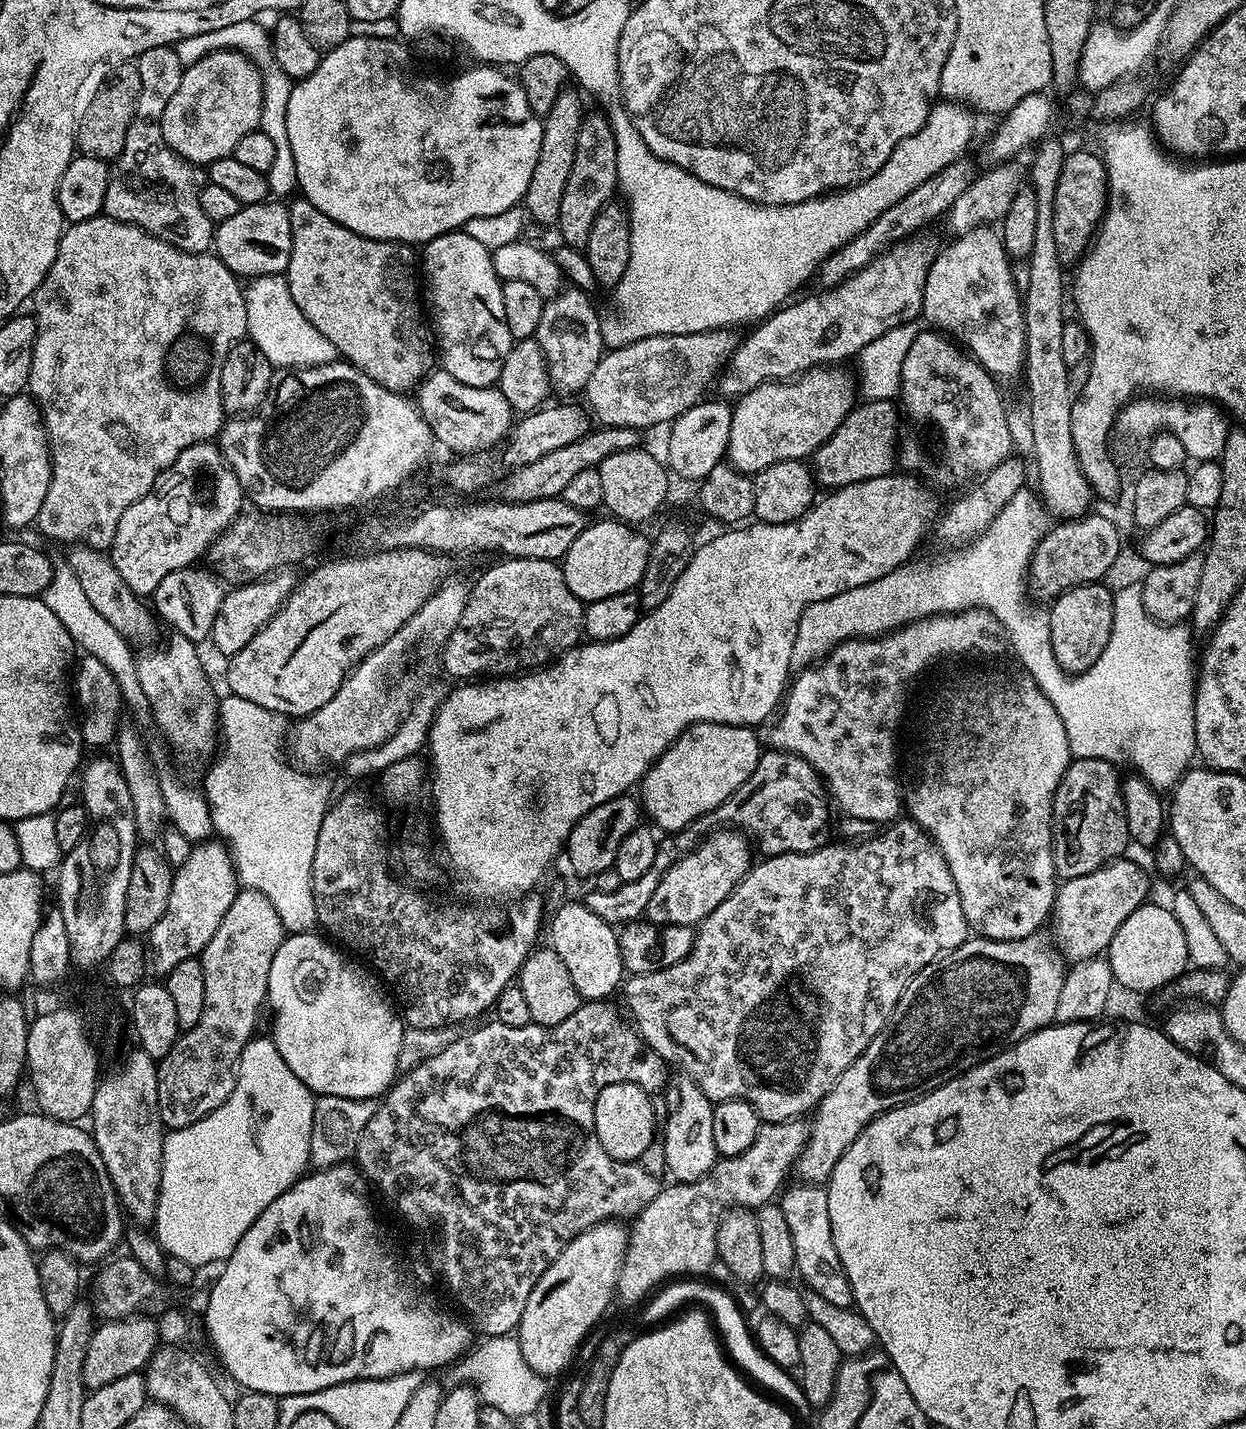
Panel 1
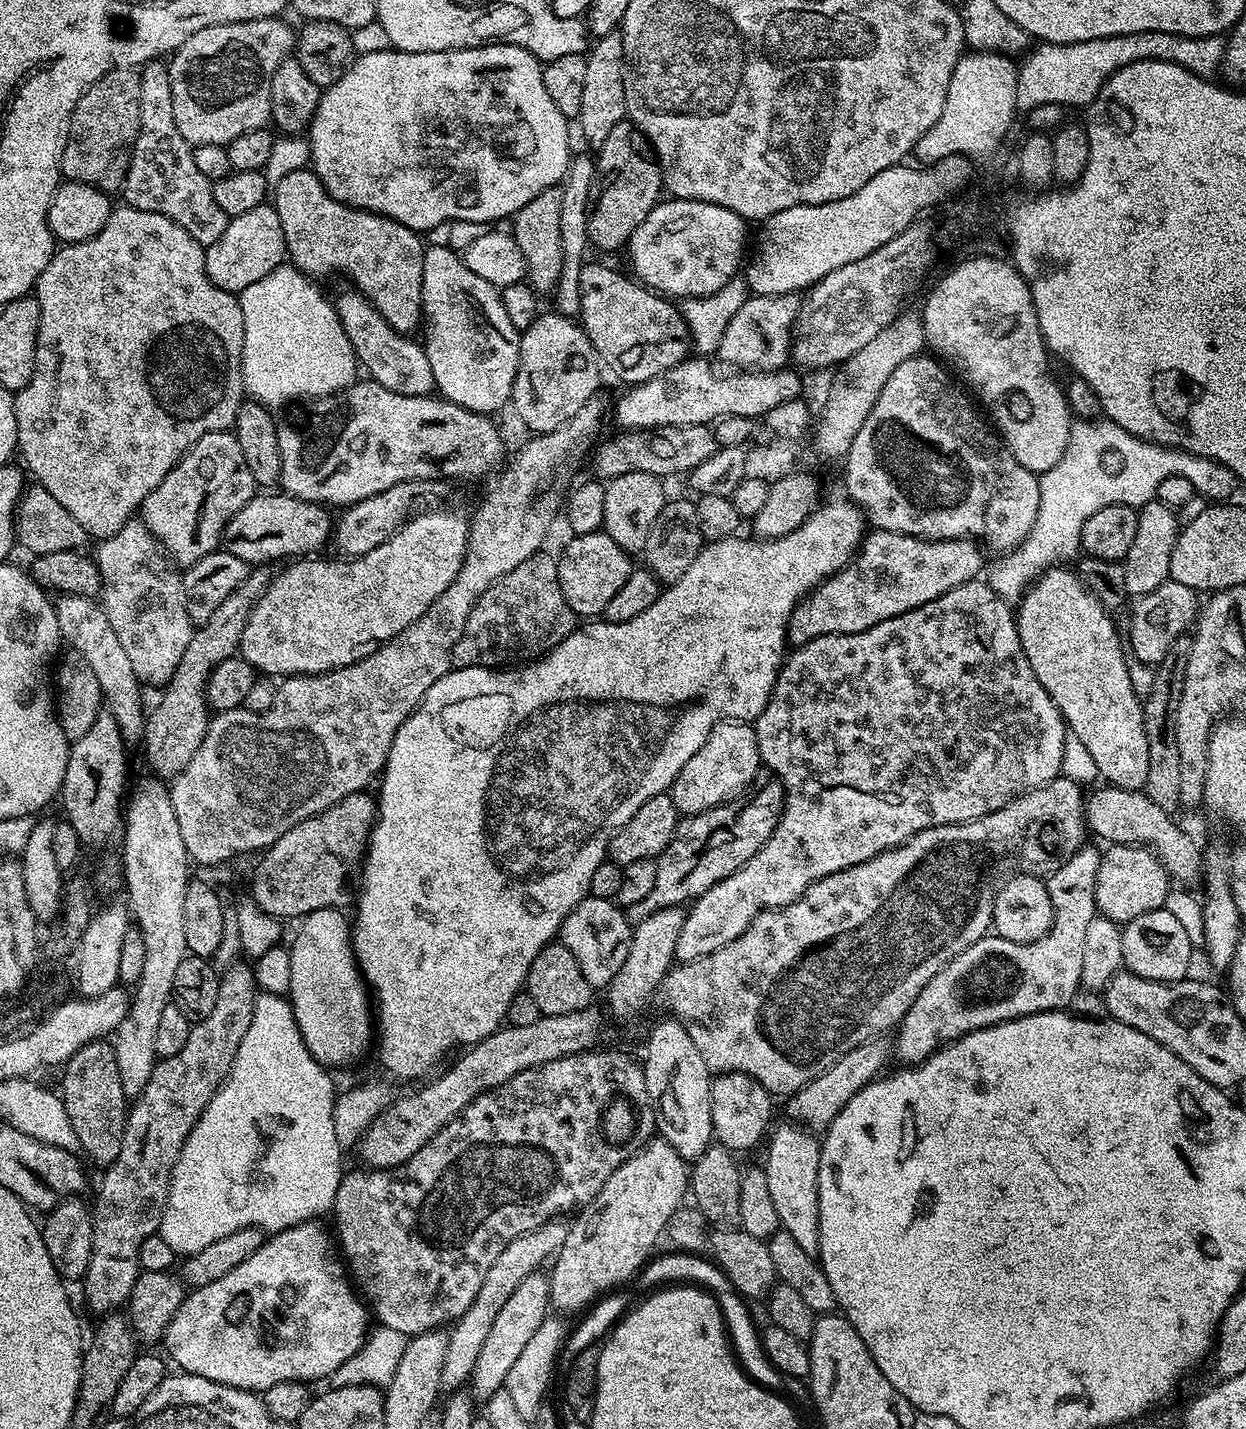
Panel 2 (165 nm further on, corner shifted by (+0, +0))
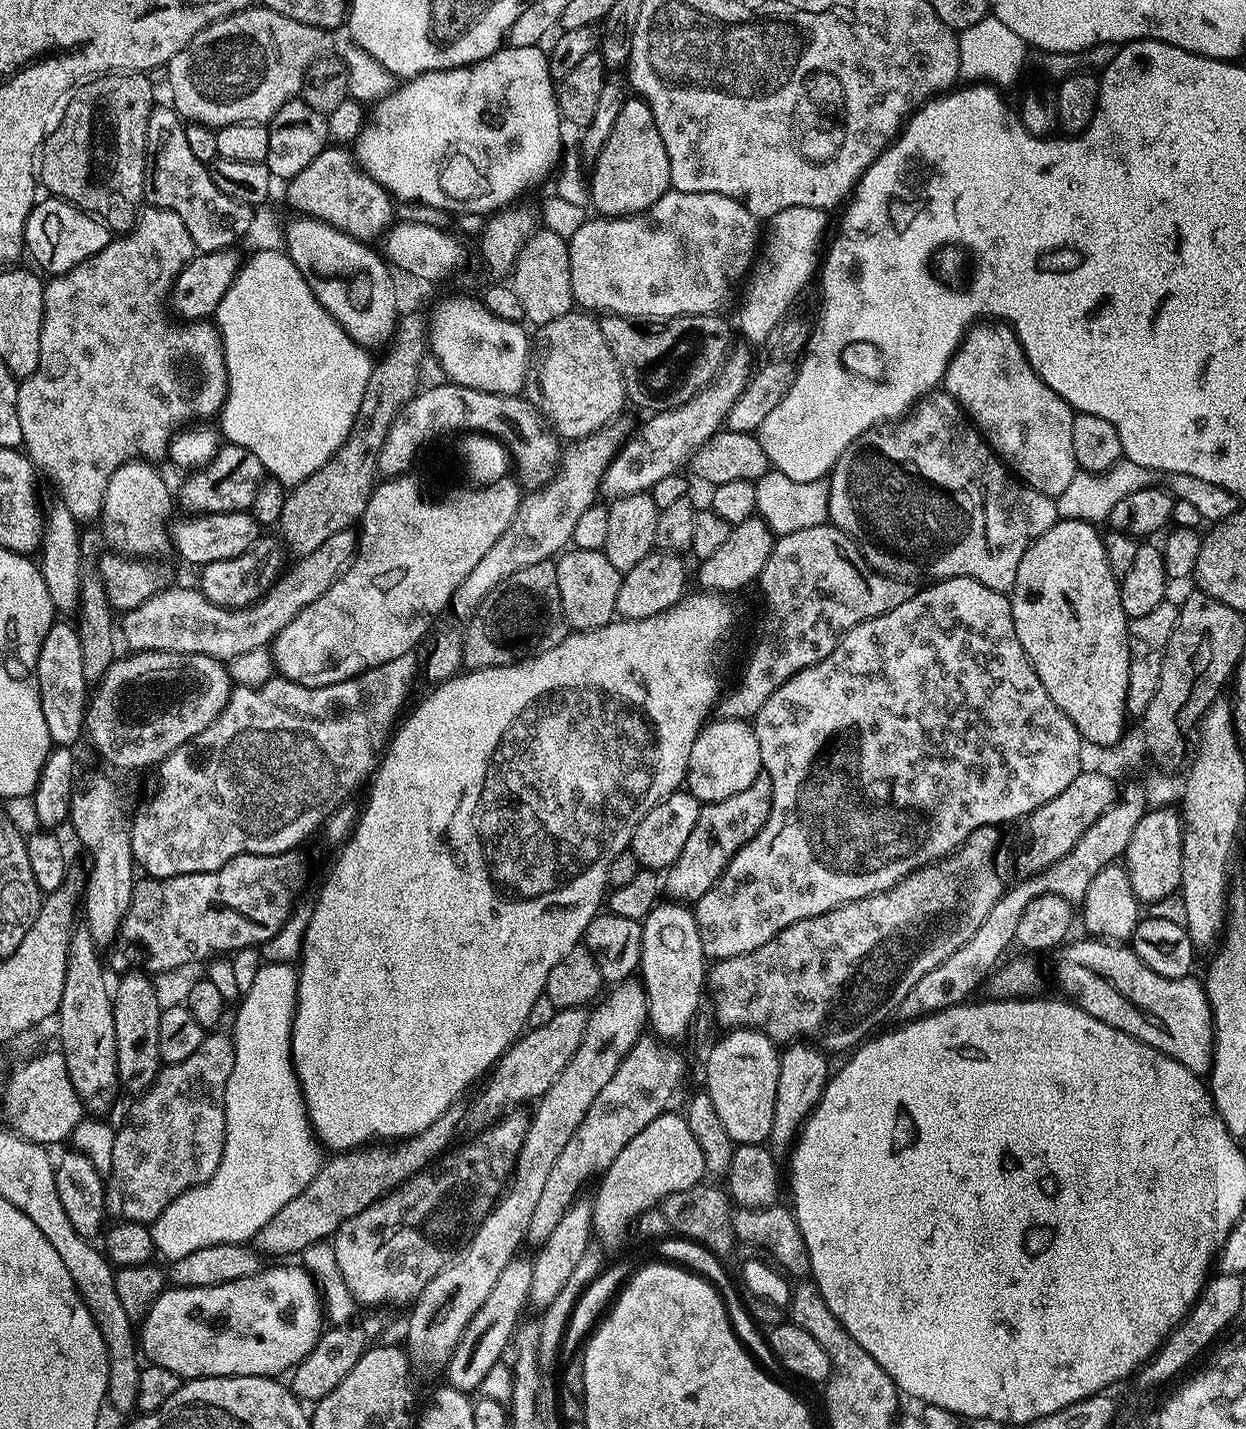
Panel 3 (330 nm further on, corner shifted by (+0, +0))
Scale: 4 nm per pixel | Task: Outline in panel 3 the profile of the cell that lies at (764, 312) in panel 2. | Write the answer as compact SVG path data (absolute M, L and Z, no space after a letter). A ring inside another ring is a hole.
M735 347L724 361L719 374L708 387L691 399L676 407L670 406L663 411L649 415L649 420L629 435L620 446L620 451L610 462L600 483L600 492L608 498L619 498L648 492L652 487L662 482L662 478L679 473L691 461L697 452L712 436L721 431L727 421L729 410L741 396L749 378L754 371L754 359L749 347Z

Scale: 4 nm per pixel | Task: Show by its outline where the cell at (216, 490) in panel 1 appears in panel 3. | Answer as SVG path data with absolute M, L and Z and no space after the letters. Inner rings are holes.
M229 443L221 446L207 465L189 471L185 476L188 477L180 492L178 488L178 504L192 514L242 512L251 509L258 494L258 486L266 479L262 462L258 462L258 454L250 454L250 450Z

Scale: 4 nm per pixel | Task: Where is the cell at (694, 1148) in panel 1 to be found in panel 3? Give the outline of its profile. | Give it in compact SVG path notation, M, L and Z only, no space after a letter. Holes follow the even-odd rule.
M684 902L657 903L650 910L650 914L642 923L642 954L638 969L639 979L644 985L648 995L648 1024L651 1031L661 1041L676 1042L679 1036L688 1032L696 1011L700 1008L700 995L706 992L706 957L702 950L702 940L698 938L698 922L695 911Z

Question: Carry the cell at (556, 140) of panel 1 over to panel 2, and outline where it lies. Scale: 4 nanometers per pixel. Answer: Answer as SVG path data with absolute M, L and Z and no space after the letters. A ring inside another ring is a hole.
M553 186L532 196L522 210L511 217L510 235L518 242L526 269L527 283L537 293L551 293L562 274L562 187Z

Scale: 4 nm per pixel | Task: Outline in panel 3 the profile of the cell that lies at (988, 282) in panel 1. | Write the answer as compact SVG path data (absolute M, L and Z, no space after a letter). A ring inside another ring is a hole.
M973 324L946 370L942 388L954 397L989 448L1029 488L1055 498L1070 486L1078 471L1074 438L1070 438L1072 407L1038 378L1010 325Z

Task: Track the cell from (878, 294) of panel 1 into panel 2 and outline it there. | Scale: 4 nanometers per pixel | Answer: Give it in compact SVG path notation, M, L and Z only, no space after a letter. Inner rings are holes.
M696 358L700 360L684 360L679 364L679 362L673 363L670 370L666 370L662 374L658 374L654 378L650 378L646 382L641 384L633 384L627 389L628 393L621 398L616 404L616 420L621 425L619 426L624 430L635 430L638 428L661 428L662 426L690 426L691 424L706 424L711 425L713 422L719 422L729 416L747 416L749 418L764 418L767 417L770 410L774 410L778 406L782 406L786 402L791 400L801 399L802 392L800 393L800 376L801 373L796 370L781 370L774 372L759 372L759 371L737 371L734 375L737 376L719 376L710 365L707 364L707 359Z

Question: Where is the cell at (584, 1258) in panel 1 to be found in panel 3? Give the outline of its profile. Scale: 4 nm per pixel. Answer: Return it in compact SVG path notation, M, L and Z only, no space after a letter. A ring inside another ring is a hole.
M665 1110L646 1130L638 1130L622 1146L622 1154L604 1169L600 1190L592 1203L592 1227L599 1239L614 1239L627 1230L628 1223L631 1225L643 1212L655 1209L670 1194L688 1190L705 1179L702 1148L685 1117L672 1111Z

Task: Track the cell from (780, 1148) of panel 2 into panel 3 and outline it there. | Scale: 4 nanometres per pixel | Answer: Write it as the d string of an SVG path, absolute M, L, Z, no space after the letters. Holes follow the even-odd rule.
M793 1042L781 1051L778 1062L778 1094L774 1094L774 1126L768 1140L773 1153L787 1153L795 1145L804 1121L816 1108L828 1084L829 1057L815 1043Z

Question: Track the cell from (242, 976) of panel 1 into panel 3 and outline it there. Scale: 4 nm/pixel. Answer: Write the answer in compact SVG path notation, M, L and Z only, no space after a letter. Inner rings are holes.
M220 1030L205 1035L202 1046L177 1064L164 1064L156 1079L148 1086L147 1092L137 1095L128 1112L128 1121L115 1129L114 1158L110 1179L104 1189L105 1209L109 1217L117 1221L133 1220L139 1224L151 1225L186 1190L205 1184L218 1170L224 1149L226 1114L224 1095L230 1070L234 1070L234 1046L231 1035L223 1036Z

